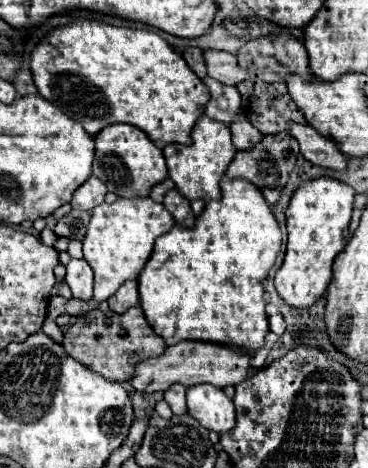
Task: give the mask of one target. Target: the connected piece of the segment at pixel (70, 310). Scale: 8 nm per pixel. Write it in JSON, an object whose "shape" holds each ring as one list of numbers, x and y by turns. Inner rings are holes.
{"shape":[[133,197,133,199,117,199,115,203,101,203,93,209,87,235,83,239,83,257,91,265,94,273,93,297,89,301,75,298,70,300,53,295,49,298,47,317,55,320,59,315,79,316,84,312,98,308,102,301,111,297,127,279,137,279,141,269,145,267,153,243,159,235,167,233,173,227,175,219,171,213,149,197]]}

